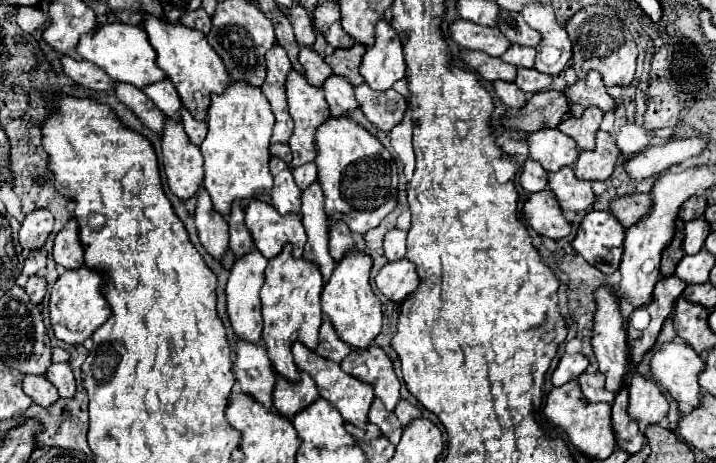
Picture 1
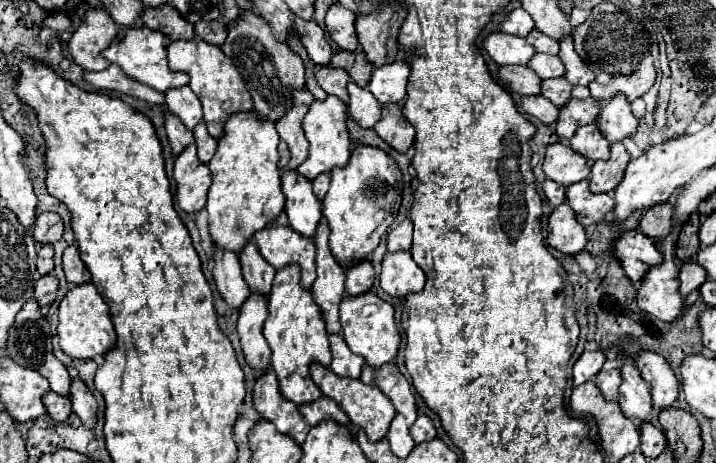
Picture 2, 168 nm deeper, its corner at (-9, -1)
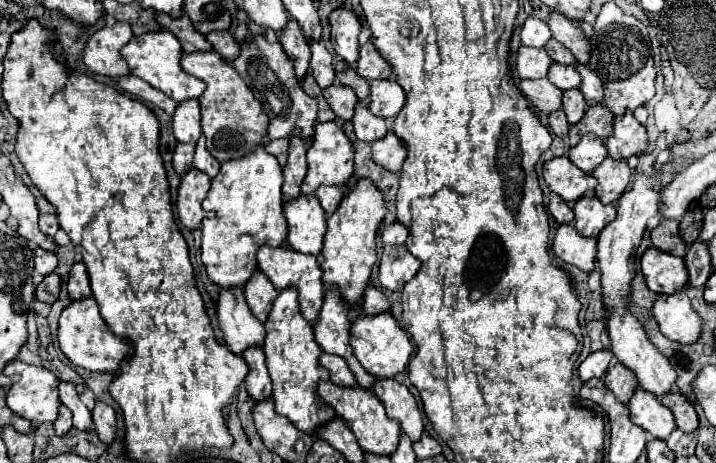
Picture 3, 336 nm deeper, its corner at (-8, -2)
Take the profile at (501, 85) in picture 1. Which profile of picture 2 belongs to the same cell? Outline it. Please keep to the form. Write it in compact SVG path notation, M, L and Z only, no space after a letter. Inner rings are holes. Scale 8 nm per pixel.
M543 95L523 97L523 111L533 115L535 119L539 119L543 125L553 125L559 117L559 109Z

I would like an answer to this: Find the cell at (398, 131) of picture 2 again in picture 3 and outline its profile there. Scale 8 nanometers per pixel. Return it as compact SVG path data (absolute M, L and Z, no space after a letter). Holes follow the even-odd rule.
M388 130L388 134L384 138L378 138L376 142L372 142L372 156L374 156L376 164L384 166L390 172L398 172L404 164L406 150L404 150L404 144L400 142L400 138L396 138L396 134L392 134L392 130Z

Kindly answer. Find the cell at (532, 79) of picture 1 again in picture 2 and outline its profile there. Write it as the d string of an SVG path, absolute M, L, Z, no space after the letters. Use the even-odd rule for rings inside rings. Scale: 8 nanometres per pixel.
M555 77L549 81L543 81L543 89L541 95L547 97L555 107L561 109L561 105L565 105L571 99L571 85L569 81L565 81L563 77Z

